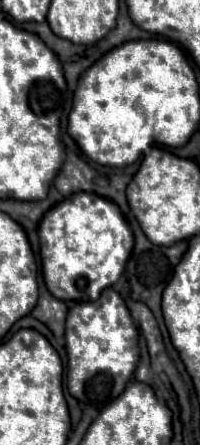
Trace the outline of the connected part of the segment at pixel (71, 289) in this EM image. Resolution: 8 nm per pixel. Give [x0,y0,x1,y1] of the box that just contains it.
[38,191,134,301]

